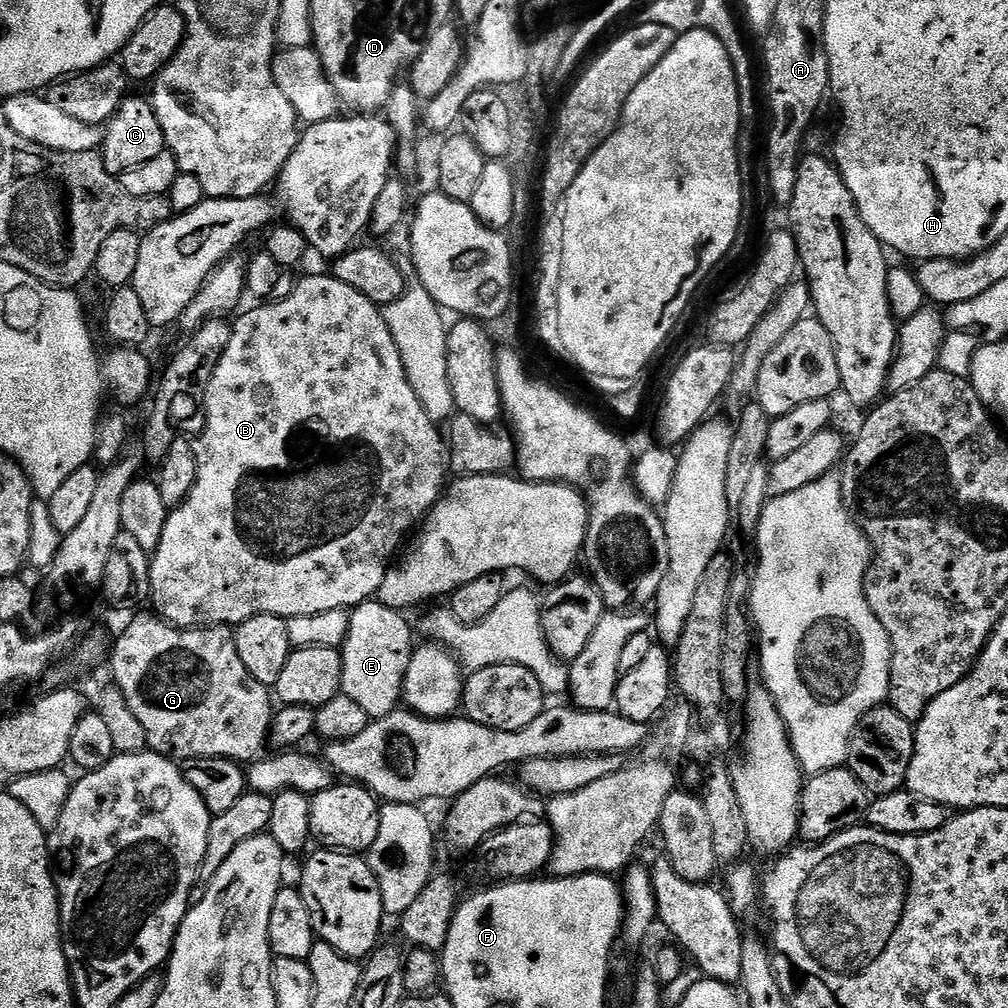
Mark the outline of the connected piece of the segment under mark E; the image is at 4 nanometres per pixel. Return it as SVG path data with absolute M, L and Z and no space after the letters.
M373 598L367 600L365 604L360 604L358 607L351 609L350 615L348 617L348 633L344 639L342 645L342 651L340 657L342 658L342 686L340 687L342 695L346 698L351 698L354 702L358 702L358 706L362 706L362 710L366 710L369 721L381 720L386 718L387 715L395 711L398 705L401 703L402 697L404 695L404 679L406 678L406 670L410 666L410 658L412 657L414 651L414 643L412 644L412 632L414 636L414 628L408 625L408 620L403 611L391 608L385 604L381 604L379 599Z

